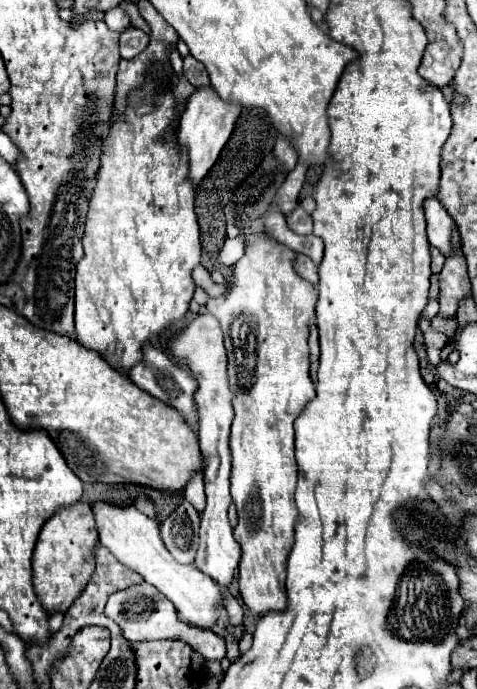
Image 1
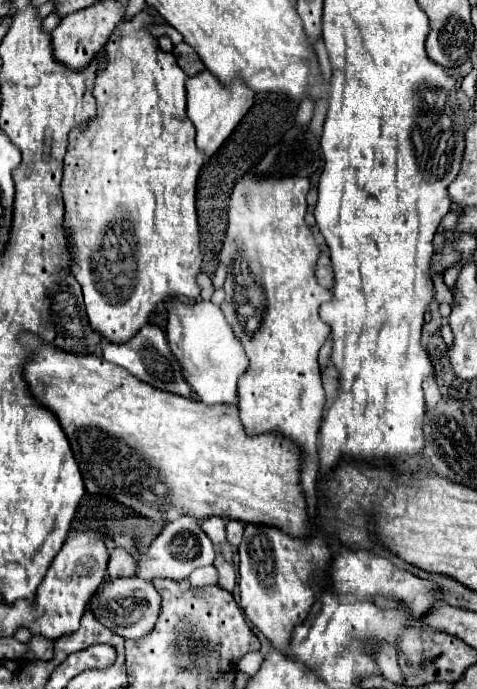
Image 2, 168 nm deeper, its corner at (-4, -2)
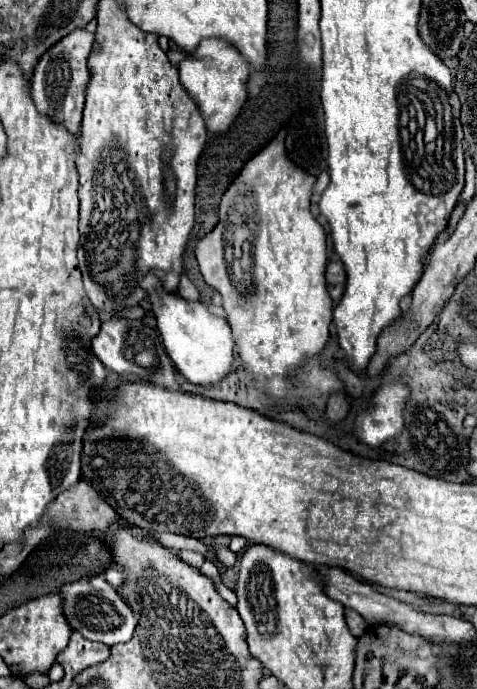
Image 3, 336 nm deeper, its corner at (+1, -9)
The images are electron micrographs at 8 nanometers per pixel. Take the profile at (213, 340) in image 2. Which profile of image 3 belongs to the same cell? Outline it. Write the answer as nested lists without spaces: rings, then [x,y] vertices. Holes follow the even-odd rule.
[[[152,274],[142,280],[142,288],[150,294],[152,312],[156,314],[164,348],[172,358],[176,370],[190,384],[218,386],[230,374],[234,362],[234,334],[230,330],[230,324],[224,318],[212,316],[202,302],[190,302],[162,290],[162,284]]]

